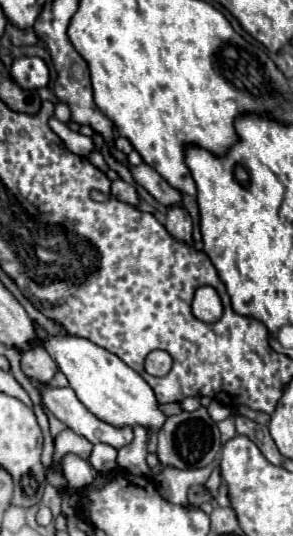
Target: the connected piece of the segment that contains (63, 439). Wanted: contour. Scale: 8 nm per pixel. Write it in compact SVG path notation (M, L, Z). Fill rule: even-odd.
M71 429L61 431L53 439L53 443L55 443L55 453L53 453L53 461L55 463L61 463L65 453L73 453L73 455L79 455L81 459L89 461L89 456L93 449L93 444L85 439L85 437L73 433Z

